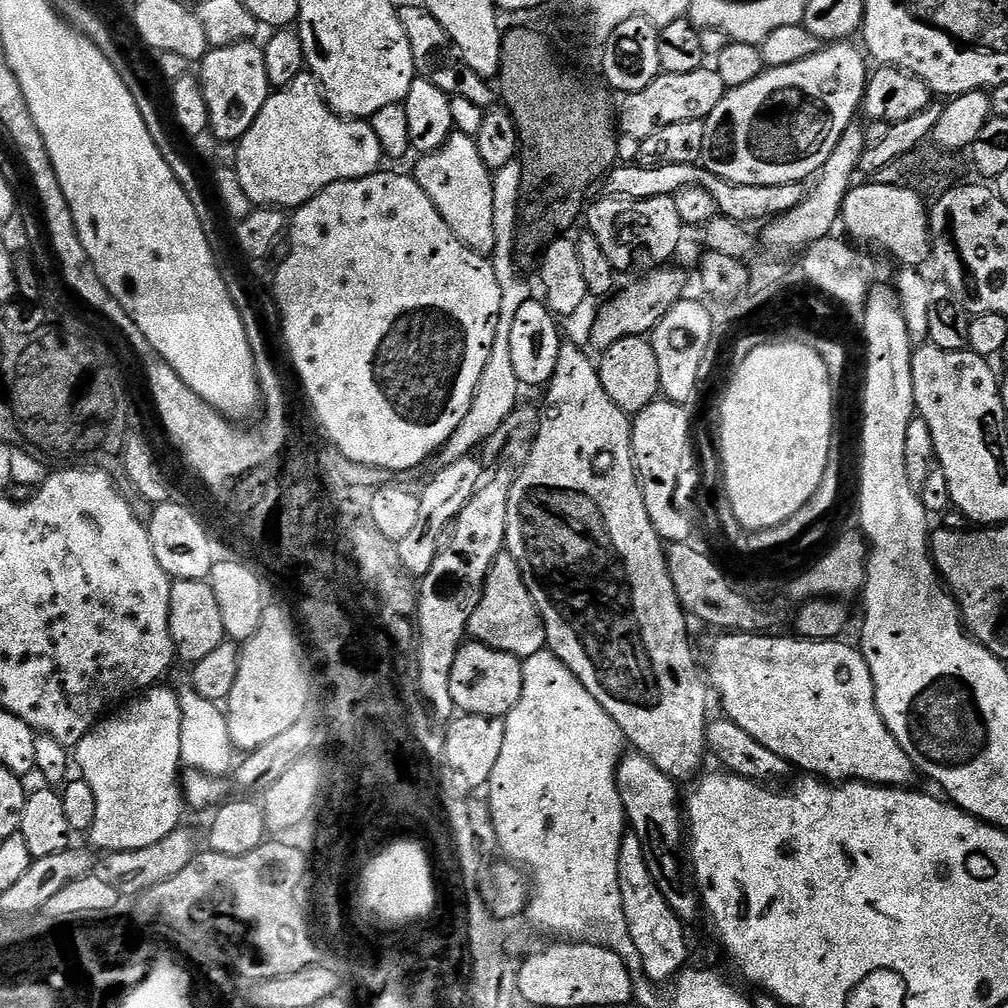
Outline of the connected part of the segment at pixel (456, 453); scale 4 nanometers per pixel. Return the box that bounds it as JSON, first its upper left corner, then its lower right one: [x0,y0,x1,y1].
[434,159,534,468]

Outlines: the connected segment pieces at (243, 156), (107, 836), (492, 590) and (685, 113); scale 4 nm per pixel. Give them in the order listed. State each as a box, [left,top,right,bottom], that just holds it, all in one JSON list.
[[234,70,386,210],[74,686,184,852],[467,550,545,658],[618,66,726,140]]

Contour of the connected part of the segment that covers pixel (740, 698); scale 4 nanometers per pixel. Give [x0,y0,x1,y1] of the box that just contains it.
[710,631,918,786]

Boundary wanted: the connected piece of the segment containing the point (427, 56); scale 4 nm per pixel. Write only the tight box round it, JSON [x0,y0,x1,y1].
[399,6,497,110]

